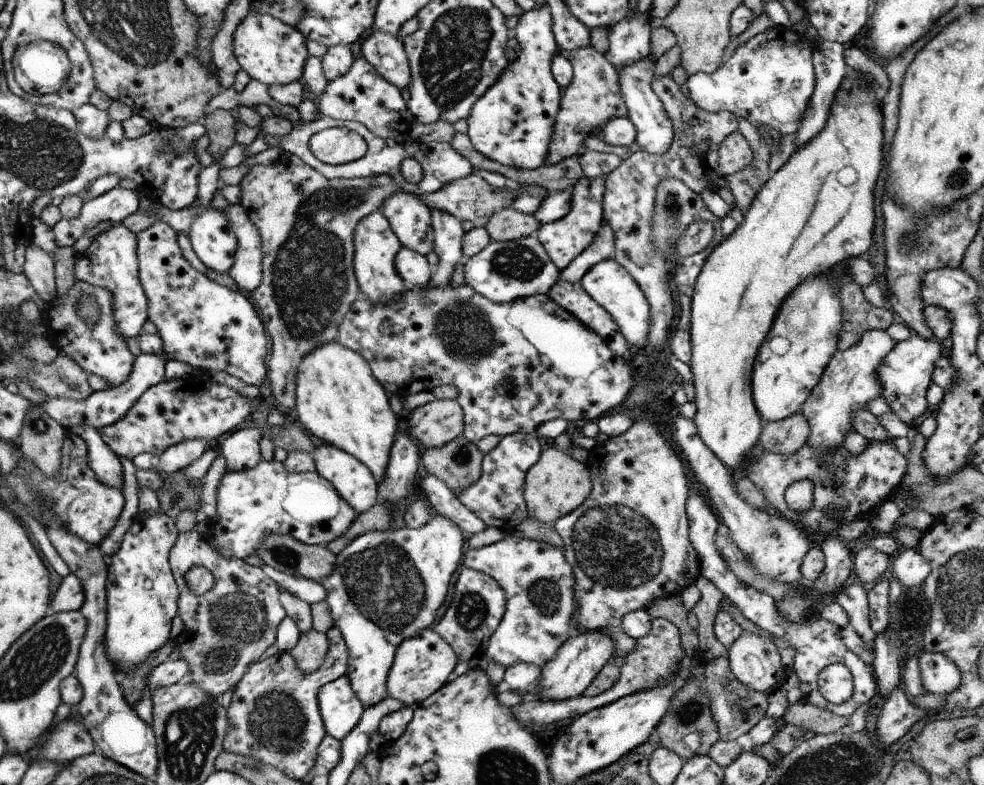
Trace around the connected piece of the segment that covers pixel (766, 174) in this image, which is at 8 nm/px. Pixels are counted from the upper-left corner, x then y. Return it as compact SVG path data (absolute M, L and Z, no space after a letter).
M738 117L739 132L750 142L754 159L752 164L735 175L725 176L728 189L734 195L734 205L742 215L748 212L754 196L762 189L762 186L773 176L769 168L771 155L770 144L764 142L764 138L758 134L755 126L752 126L746 118Z

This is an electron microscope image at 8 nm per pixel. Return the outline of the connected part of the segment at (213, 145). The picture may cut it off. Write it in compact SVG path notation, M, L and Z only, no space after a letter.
M214 110L212 114L205 116L206 124L204 127L208 130L210 144L207 152L214 156L214 164L222 160L226 150L230 150L234 144L240 144L236 141L236 118L234 111Z

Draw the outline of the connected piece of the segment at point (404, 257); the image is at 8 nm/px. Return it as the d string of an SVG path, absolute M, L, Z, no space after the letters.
M402 246L395 258L398 275L409 287L426 288L431 280L431 266L427 256Z

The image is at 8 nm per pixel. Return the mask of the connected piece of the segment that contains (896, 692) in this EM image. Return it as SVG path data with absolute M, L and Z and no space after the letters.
M900 680L898 688L894 688L888 694L888 700L880 705L875 736L878 736L878 742L884 744L884 748L898 742L913 726L919 726L931 717L926 710L908 701L904 685L903 680Z

